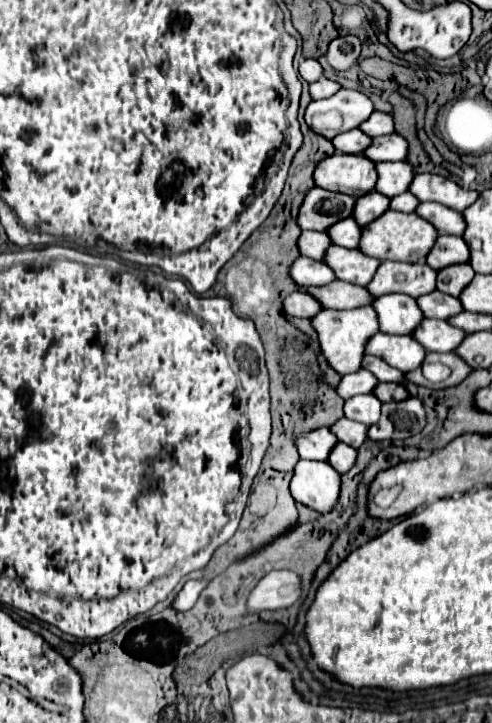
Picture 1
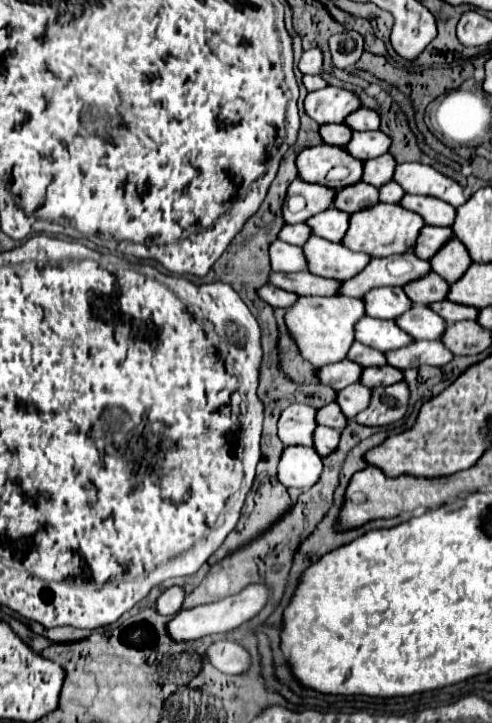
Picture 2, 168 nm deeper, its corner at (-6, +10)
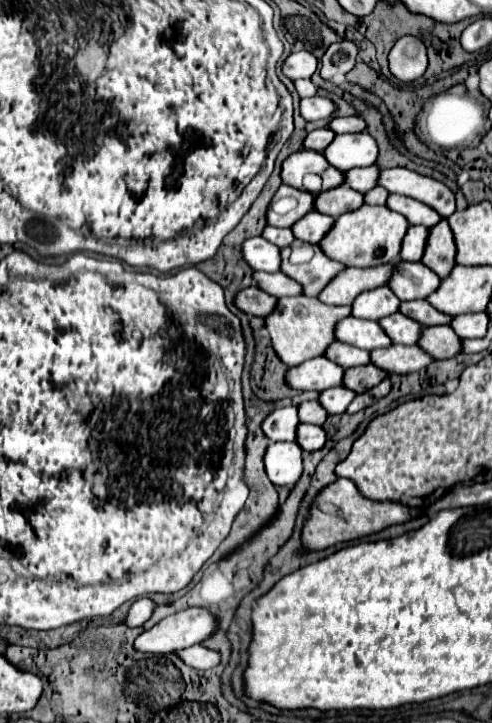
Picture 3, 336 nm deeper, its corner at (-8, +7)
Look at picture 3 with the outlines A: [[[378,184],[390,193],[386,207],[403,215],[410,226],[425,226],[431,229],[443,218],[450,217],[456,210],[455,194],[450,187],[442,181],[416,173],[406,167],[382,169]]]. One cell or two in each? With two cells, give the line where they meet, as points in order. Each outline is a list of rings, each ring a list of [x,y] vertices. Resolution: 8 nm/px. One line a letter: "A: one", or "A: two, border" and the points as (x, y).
A: two, border (390, 194), (398, 193), (411, 196), (437, 210), (444, 217)

